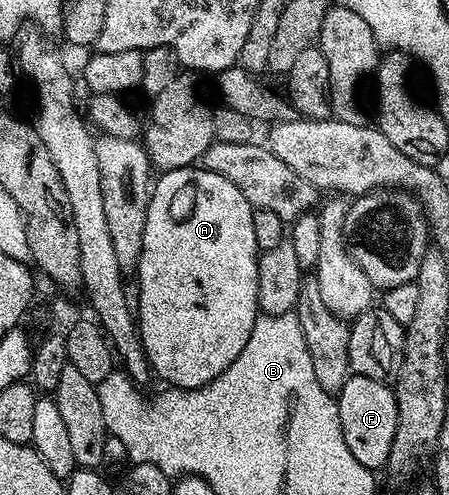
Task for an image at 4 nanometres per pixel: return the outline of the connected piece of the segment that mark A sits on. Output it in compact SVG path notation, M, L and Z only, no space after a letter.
M191 165L181 167L172 172L173 178L178 179L170 187L170 196L163 205L156 197L151 198L147 205L147 220L144 224L143 251L140 253L136 268L136 278L138 277L138 307L136 303L136 330L138 337L142 341L142 348L146 350L146 356L150 362L153 374L162 379L167 379L169 386L174 389L191 391L197 387L203 387L212 382L236 357L240 357L240 349L248 345L248 333L252 333L252 325L259 317L258 310L258 257L259 250L256 245L256 237L252 230L252 217L255 208L250 206L248 197L240 187L232 185L220 173L207 170L202 165Z

